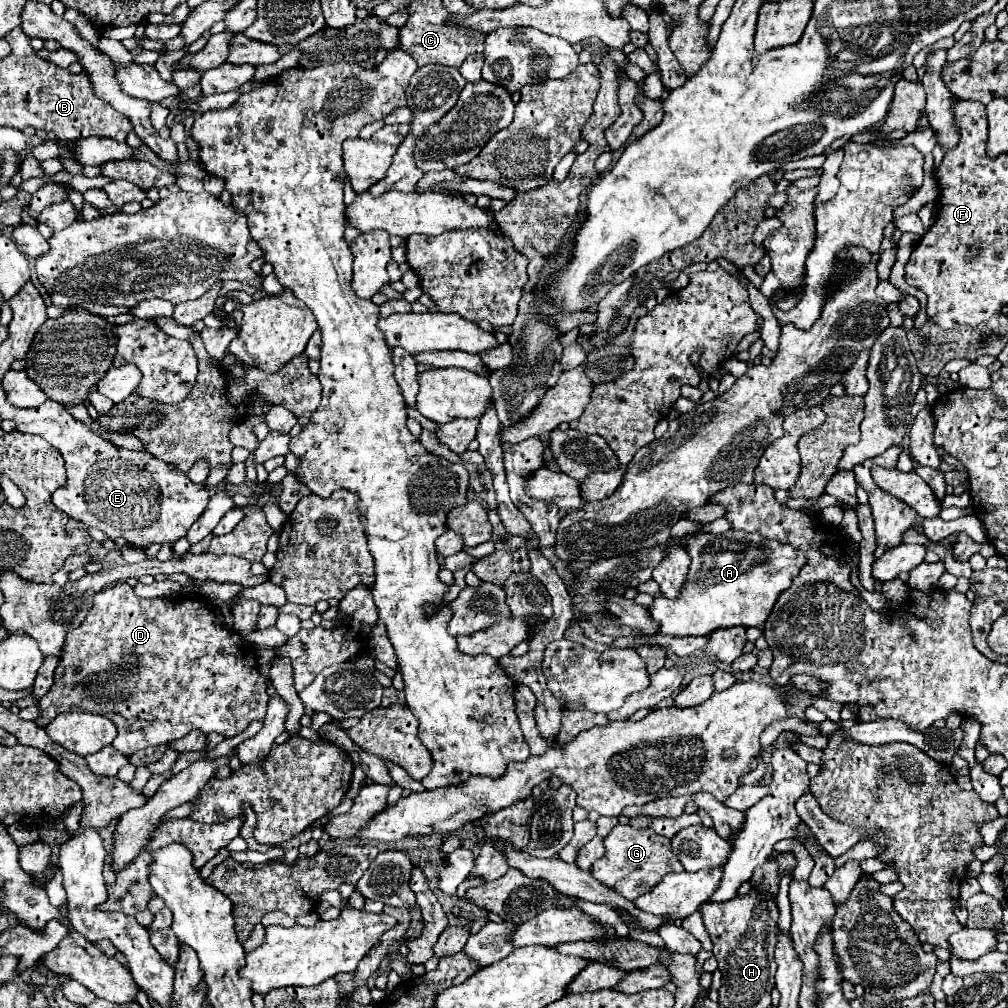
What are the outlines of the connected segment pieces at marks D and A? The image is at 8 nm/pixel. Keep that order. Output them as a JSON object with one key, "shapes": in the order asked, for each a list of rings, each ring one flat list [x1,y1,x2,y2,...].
{"shapes":[[[118,582,118,584,112,584,110,588,104,588,102,592,98,592,94,596,94,606,92,610,88,612,86,620,74,628,68,636,66,636,66,642,64,642,64,656,56,668,56,674,54,674,54,684,52,688,48,690,46,696,40,698,38,706,40,706,40,718,36,720,36,724,40,726,46,726,50,724,58,714,62,712,92,712,92,714,102,714,106,718,110,718,116,728,118,728,118,736,114,738,114,748,122,754,136,754,138,750,142,748,148,748,148,746,160,746,160,744,168,744,172,740,178,740,178,738,184,738,188,732,192,730,202,730,204,734,208,732,218,732,222,734,224,738,234,738,236,734,240,734,252,720,264,720,264,714,266,714,266,704,268,704,268,694,266,694,266,680,262,678,262,674,258,672,258,662,256,662,256,652,254,648,248,648,248,646,242,646,240,642,240,636,232,630,232,628,226,628,226,626,220,626,216,624,216,610,212,604,208,604,206,600,202,598,194,598,194,596,186,596,186,598,152,598,152,600,146,600,146,598,138,598,132,590,130,584,126,582]],[[732,530,718,536,706,532,694,534,694,540,686,544,686,552,692,562,678,600,656,594,654,602,646,608,660,622,660,634,706,636,714,628,762,626,778,596,790,588,792,578,798,576,806,562,806,556,790,544]]]}

